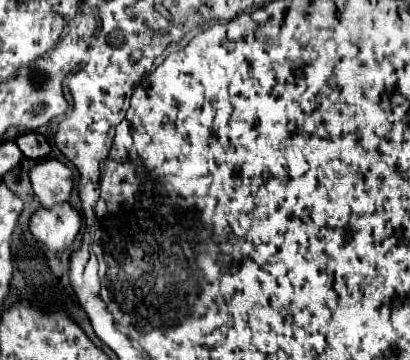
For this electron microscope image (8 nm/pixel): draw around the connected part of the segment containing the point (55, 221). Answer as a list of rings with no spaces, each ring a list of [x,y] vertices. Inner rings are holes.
[[[69,204],[39,208],[29,220],[31,234],[51,252],[67,250],[81,230],[81,216]]]

